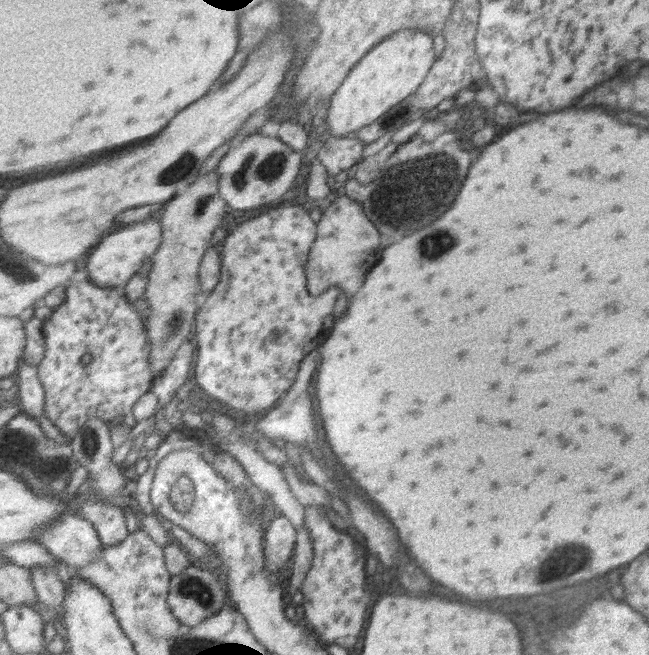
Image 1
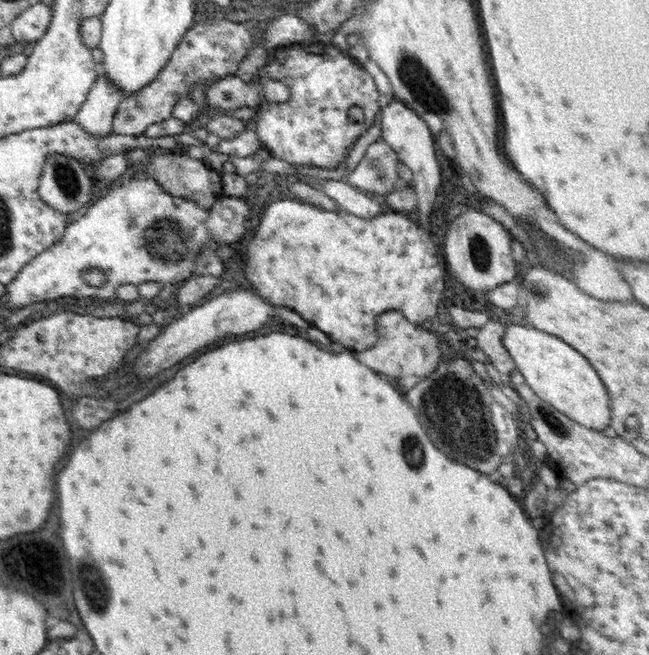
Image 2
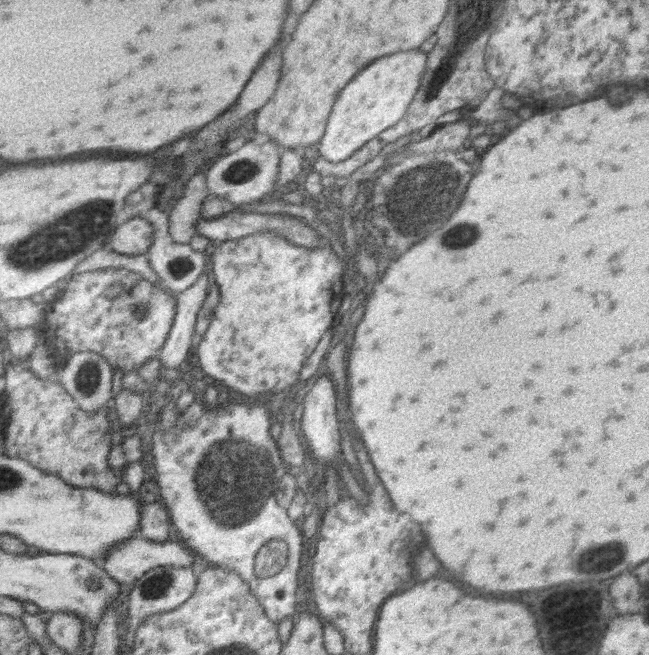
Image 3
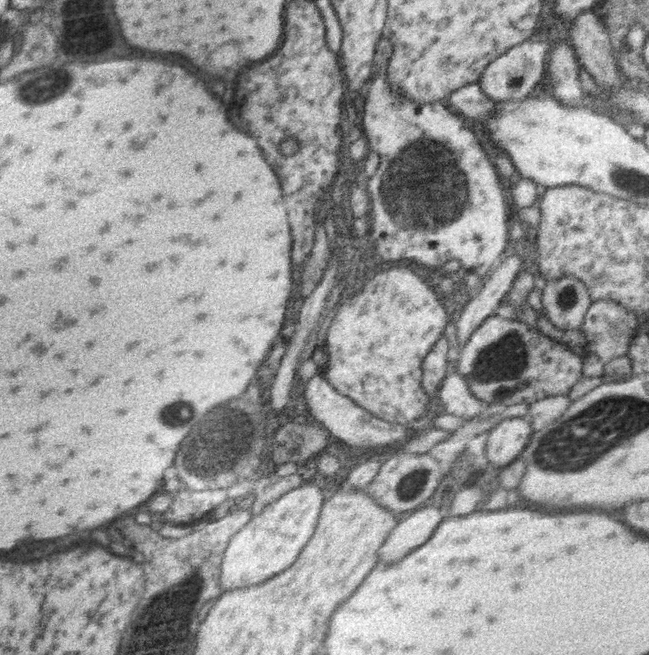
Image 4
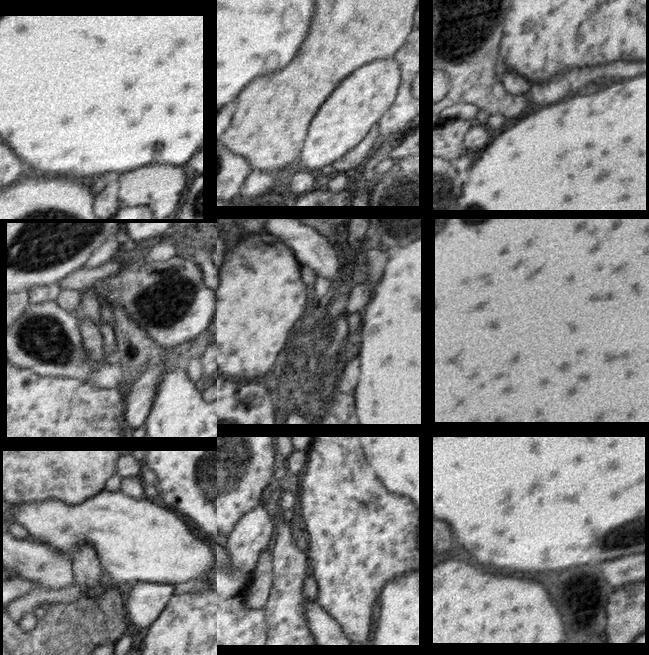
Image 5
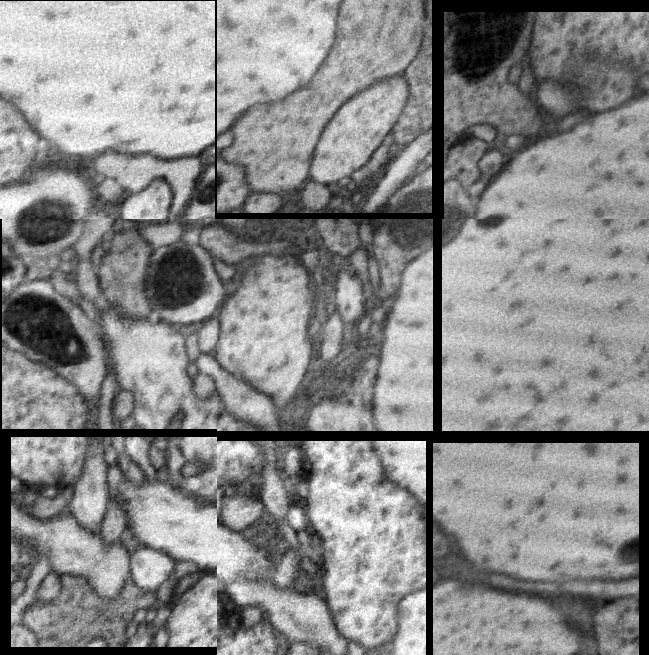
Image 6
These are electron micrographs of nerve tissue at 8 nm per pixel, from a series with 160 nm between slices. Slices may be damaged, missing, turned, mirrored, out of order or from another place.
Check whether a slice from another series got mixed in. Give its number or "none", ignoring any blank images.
none

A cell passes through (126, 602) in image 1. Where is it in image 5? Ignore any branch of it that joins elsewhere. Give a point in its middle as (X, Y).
(208, 648)

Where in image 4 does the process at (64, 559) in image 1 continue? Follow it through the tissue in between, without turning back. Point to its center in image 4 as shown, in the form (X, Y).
(469, 100)

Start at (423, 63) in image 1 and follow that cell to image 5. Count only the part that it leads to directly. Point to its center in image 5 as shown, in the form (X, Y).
(358, 105)

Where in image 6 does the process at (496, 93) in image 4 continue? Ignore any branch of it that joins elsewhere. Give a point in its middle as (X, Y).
(150, 568)

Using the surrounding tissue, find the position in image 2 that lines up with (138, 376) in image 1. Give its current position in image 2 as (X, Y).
(274, 141)

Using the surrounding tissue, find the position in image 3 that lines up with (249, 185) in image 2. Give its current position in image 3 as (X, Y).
(181, 402)

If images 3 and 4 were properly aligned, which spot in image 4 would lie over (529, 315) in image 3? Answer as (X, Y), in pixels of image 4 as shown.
(120, 329)

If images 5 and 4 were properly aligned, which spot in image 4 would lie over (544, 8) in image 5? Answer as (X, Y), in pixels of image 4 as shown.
(85, 627)

